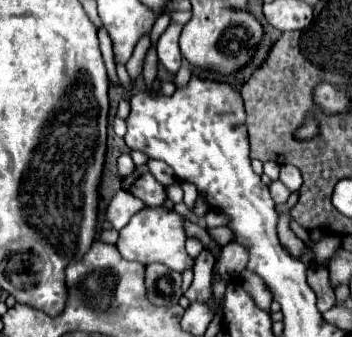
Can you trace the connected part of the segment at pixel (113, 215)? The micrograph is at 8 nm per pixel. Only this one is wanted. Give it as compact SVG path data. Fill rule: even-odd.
M120 189L106 207L106 219L112 223L114 229L122 229L140 209L144 209L144 203L132 193Z

